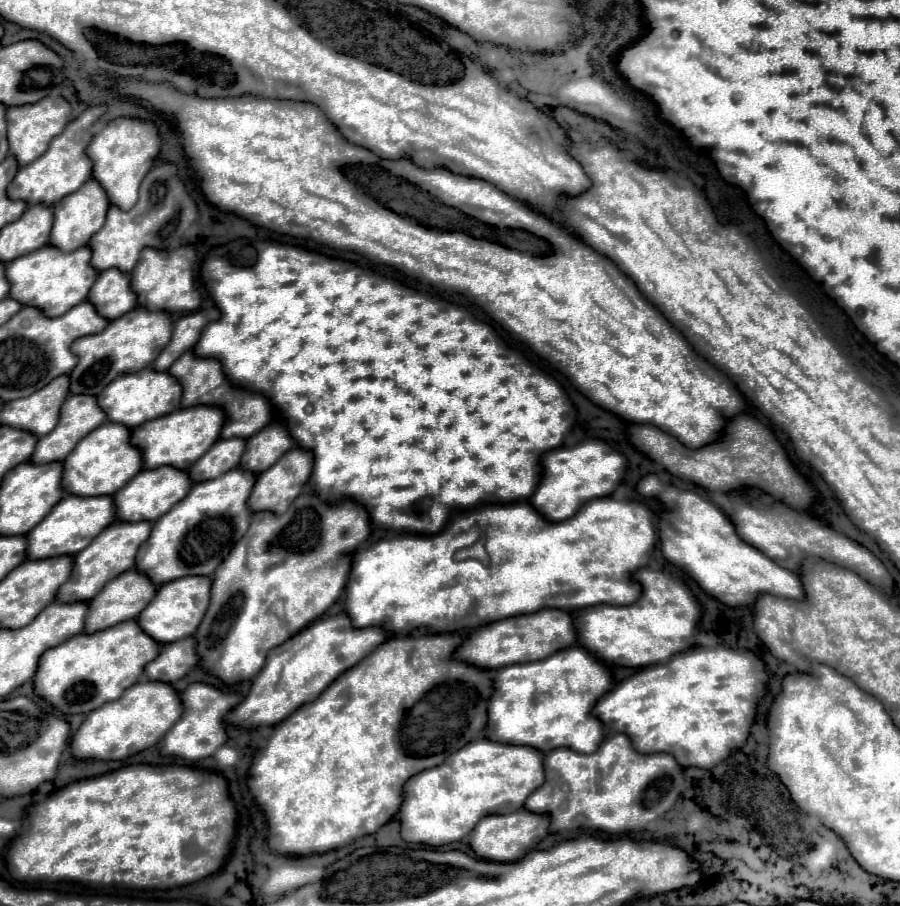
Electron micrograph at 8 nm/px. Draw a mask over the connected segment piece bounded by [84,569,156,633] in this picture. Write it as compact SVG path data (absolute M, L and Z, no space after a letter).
M126 571L112 579L94 599L90 599L90 611L86 615L86 633L108 629L116 623L136 619L136 611L152 599L152 583L136 571Z

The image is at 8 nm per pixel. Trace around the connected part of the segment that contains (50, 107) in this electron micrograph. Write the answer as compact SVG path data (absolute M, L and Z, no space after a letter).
M48 97L40 99L40 103L30 103L28 107L8 107L6 119L8 119L8 141L10 141L10 151L18 157L20 165L32 163L36 155L44 155L48 149L48 143L64 131L66 123L70 121L72 107L64 97Z

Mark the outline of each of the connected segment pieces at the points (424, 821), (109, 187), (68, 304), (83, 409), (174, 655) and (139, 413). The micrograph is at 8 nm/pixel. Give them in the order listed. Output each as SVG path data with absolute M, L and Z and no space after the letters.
M488 739L468 743L460 751L448 755L442 765L426 769L406 783L404 803L400 807L402 839L440 847L460 841L462 837L472 833L472 827L476 827L476 823L486 815L506 815L522 809L528 795L536 787L540 787L540 783L544 783L544 767L540 767L542 761L544 753L532 751L532 747L508 747L506 743L488 743Z
M116 117L96 133L86 153L94 161L92 175L106 189L110 203L128 211L136 205L140 183L144 175L152 169L160 149L162 149L162 139L158 123L138 117Z
M44 245L28 255L22 255L6 265L6 277L10 281L10 297L18 299L22 305L40 307L48 317L58 317L76 307L76 303L86 301L98 271L90 265L92 249L88 245L76 251L60 251L58 247Z
M70 395L60 411L60 423L56 429L38 439L36 451L32 455L34 463L64 461L64 455L76 447L84 435L94 431L104 423L100 407L96 407L94 395Z
M190 635L176 643L164 645L160 655L146 665L144 673L148 679L174 683L194 669L196 669L196 639L192 639Z
M144 367L140 371L118 375L100 395L98 403L114 423L124 423L126 427L134 429L142 425L144 421L168 415L180 407L180 383L176 383L176 377L168 375L166 371L156 371L152 367Z

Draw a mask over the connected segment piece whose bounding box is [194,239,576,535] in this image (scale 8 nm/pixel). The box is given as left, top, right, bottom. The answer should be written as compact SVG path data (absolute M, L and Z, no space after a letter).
M238 239L230 241L228 247L216 247L206 257L202 265L202 281L206 287L210 287L212 299L218 305L222 317L204 327L194 353L200 357L220 359L224 373L234 385L260 391L270 399L300 447L314 451L314 471L310 483L320 499L338 501L350 497L362 503L370 519L386 529L434 535L444 527L448 515L454 513L454 507L474 509L476 505L530 499L536 483L540 483L540 455L544 455L544 451L560 447L576 421L576 407L568 399L562 385L554 377L540 371L540 367L530 363L524 355L510 349L488 323L478 321L470 311L460 309L450 301L422 295L392 277L362 271L362 267L356 263L276 241Z

